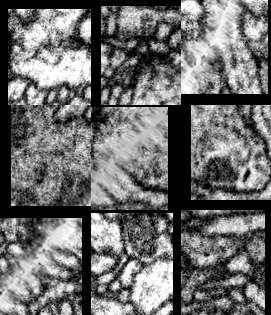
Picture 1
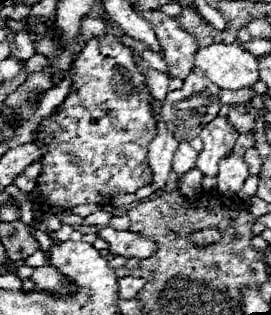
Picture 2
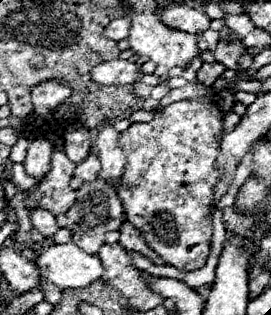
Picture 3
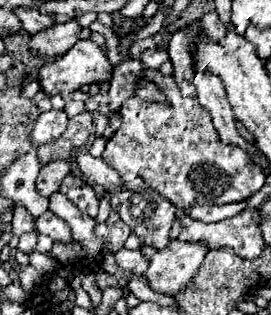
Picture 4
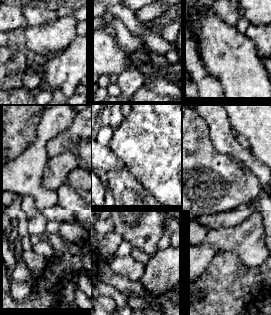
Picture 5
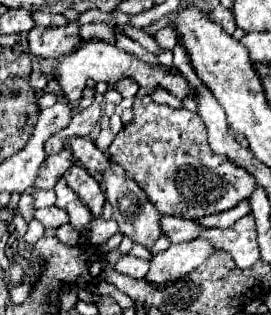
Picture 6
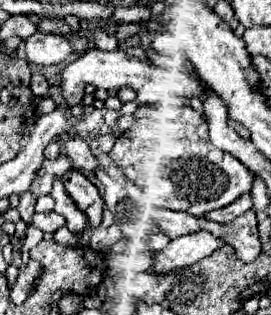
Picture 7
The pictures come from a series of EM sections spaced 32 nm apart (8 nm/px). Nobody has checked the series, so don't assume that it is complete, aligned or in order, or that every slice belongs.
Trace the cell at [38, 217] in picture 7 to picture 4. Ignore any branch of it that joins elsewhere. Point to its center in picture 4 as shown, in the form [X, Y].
[49, 224]

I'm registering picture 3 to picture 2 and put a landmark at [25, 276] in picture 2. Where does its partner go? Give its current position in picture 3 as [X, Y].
[218, 19]

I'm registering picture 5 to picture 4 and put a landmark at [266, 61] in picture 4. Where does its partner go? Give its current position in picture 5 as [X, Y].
[266, 60]

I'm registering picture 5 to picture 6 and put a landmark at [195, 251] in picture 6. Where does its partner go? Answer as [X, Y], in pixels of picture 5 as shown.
[204, 251]

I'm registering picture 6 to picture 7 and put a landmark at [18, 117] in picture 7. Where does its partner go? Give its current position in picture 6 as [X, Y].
[19, 112]

